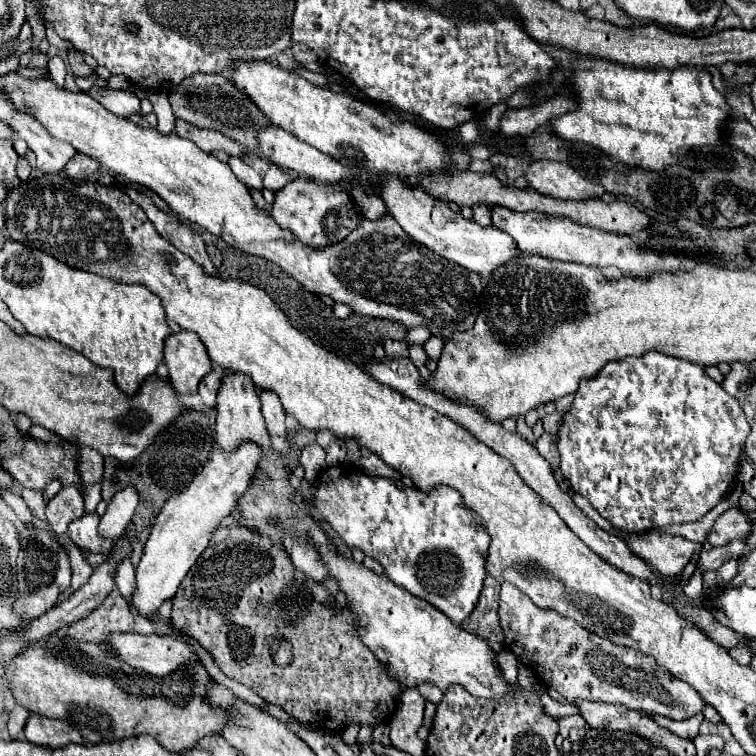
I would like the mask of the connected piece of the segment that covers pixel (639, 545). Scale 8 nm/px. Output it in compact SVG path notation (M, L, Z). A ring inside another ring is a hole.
M666 533L630 535L626 543L662 577L674 577L682 573L688 561L702 551L702 543L694 543L684 537L674 537Z

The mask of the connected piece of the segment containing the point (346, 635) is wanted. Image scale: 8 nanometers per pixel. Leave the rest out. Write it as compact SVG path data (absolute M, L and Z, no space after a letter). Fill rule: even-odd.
M218 527L214 533L212 533L212 543L208 543L208 547L204 549L204 553L200 555L200 559L192 565L192 569L188 571L188 575L184 577L184 581L180 583L180 589L178 593L174 595L172 599L172 623L178 631L194 637L216 661L216 665L220 667L220 671L230 677L230 679L236 679L240 683L244 683L246 687L250 687L252 691L256 691L262 699L266 699L268 703L272 705L278 705L282 707L286 713L294 715L296 719L304 721L304 723L316 723L316 725L324 725L328 727L330 731L338 733L340 729L344 731L352 721L358 721L360 725L366 725L366 723L382 723L382 721L388 721L388 717L394 713L396 709L396 699L400 695L400 685L396 679L392 679L386 671L384 671L384 665L378 663L378 659L372 655L372 651L358 639L358 633L356 633L356 625L352 621L352 615L342 609L340 615L334 615L334 607L332 607L334 599L328 595L328 591L320 585L320 583L314 583L310 581L306 575L302 575L300 571L294 569L290 557L286 555L284 551L284 545L280 541L274 541L274 539L268 539L268 537L262 537L254 531L248 531L244 527ZM278 637L286 639L292 643L294 647L294 659L292 663L280 667L274 663L272 659L272 641L276 641Z

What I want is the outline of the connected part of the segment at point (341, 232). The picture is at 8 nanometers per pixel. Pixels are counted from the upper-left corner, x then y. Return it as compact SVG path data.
M300 177L288 181L282 189L276 191L270 215L280 225L280 229L292 231L296 239L310 247L328 247L332 243L338 243L346 239L348 233L358 225L358 211L346 189L328 187L324 183Z

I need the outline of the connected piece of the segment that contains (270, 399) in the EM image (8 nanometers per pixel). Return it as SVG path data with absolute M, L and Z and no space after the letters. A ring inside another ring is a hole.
M262 391L260 401L262 401L262 413L264 413L264 419L266 419L266 427L268 427L270 437L286 439L288 429L284 425L286 417L284 417L284 409L282 409L280 399L272 391Z

